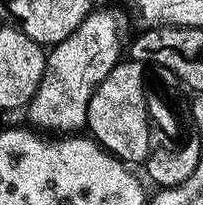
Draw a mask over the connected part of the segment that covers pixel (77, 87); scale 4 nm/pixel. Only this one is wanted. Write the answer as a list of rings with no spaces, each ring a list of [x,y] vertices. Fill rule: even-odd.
[[[88,16],[85,17],[78,29],[48,51],[41,84],[25,108],[33,125],[57,132],[56,134],[78,131],[75,129],[86,123],[88,102],[92,93],[113,67],[118,65],[121,58],[120,27],[109,28],[109,32],[113,34],[113,46],[107,48],[105,42],[101,42],[101,36],[97,36],[95,30],[89,26],[89,22],[91,20]]]

